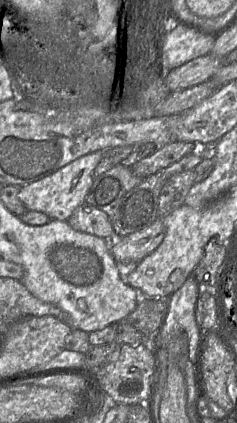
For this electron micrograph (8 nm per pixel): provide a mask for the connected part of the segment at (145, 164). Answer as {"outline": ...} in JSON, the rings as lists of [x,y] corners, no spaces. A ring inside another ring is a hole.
{"outline":[[[170,142],[130,168],[136,176],[145,178],[179,161],[185,155],[191,153],[194,147],[195,143],[193,142]]]}

